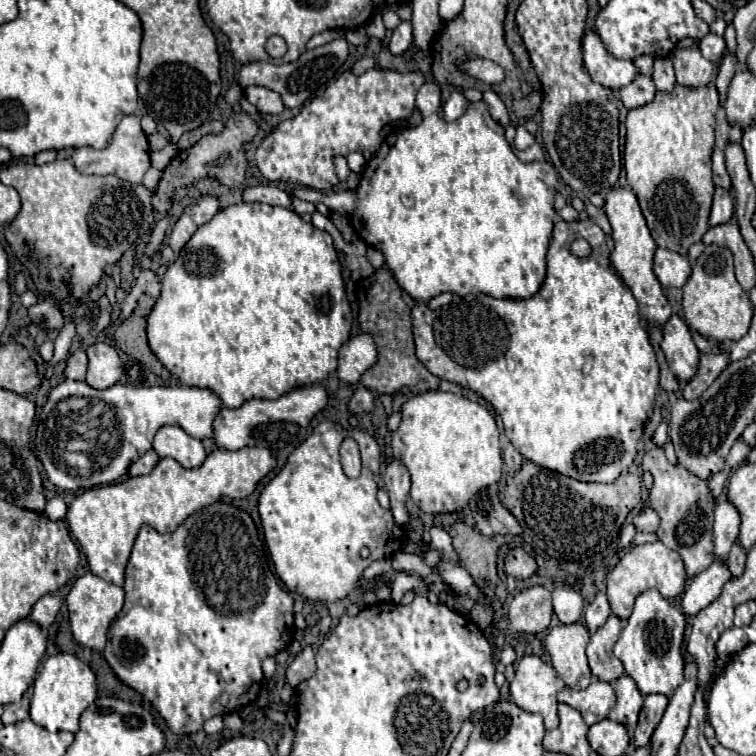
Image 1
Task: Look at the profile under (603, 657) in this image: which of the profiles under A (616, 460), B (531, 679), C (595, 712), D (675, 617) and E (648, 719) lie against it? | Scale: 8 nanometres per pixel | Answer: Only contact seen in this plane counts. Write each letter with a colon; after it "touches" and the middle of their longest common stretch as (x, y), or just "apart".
A: apart
B: apart
C: touches (602, 681)
D: touches (613, 652)
E: apart

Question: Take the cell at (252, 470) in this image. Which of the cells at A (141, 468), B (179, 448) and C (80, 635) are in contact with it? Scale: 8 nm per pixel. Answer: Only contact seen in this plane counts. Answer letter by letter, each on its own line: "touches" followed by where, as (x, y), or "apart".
A: touches (147, 473)
B: touches (181, 464)
C: touches (105, 580)

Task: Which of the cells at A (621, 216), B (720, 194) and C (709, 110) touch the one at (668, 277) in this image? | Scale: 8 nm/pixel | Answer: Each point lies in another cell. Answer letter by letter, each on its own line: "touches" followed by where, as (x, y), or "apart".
A: touches (655, 273)
B: apart
C: touches (672, 250)

